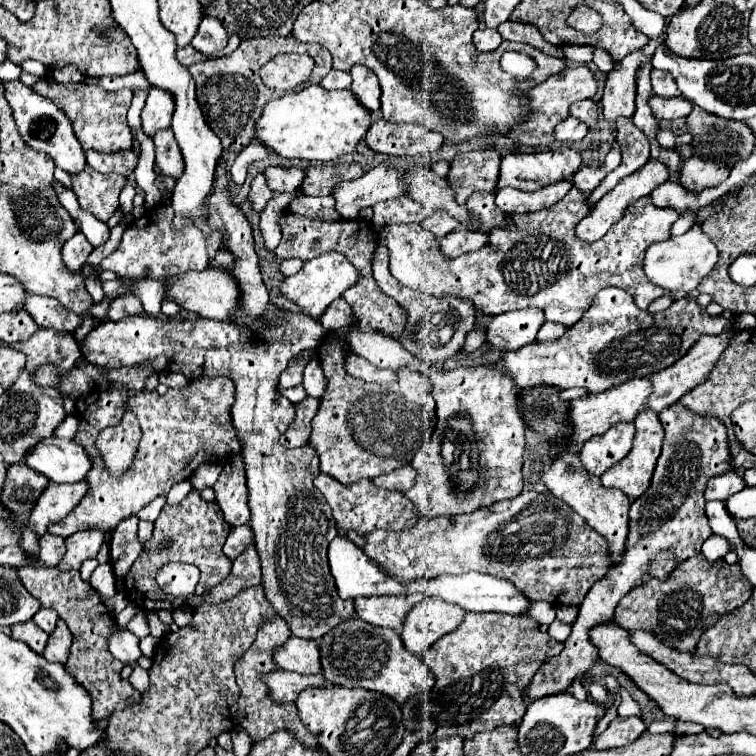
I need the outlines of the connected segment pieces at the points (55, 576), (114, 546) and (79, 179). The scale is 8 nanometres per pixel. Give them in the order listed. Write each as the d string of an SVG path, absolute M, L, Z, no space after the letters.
M22 566L22 568L16 568L16 574L22 580L24 588L28 588L28 592L36 600L42 600L40 604L44 608L54 608L64 622L70 620L68 628L70 632L74 632L74 642L70 648L66 670L76 678L76 682L82 688L88 690L92 698L92 718L102 720L102 718L108 718L116 710L136 706L142 694L134 690L128 680L120 678L124 664L116 660L108 650L108 638L116 632L116 618L102 604L100 594L96 594L96 590L92 590L92 586L80 578L78 570L58 572L58 568L48 568L48 566Z
M132 516L130 520L126 518L124 522L120 522L120 526L112 532L112 540L110 540L110 564L112 570L118 578L124 578L134 560L140 556L140 542L136 536L138 530L138 518Z
M86 166L82 172L70 174L74 194L82 210L90 210L98 220L108 222L108 218L119 208L119 196L126 176L120 174L100 174Z

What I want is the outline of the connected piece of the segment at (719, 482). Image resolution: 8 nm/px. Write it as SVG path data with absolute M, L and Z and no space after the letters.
M728 472L728 474L720 474L720 476L714 476L708 486L706 486L706 500L726 500L730 498L732 494L740 492L744 488L744 480L736 474L736 472Z

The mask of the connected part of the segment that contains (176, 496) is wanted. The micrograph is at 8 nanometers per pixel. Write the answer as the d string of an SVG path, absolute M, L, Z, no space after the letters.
M180 482L180 484L172 486L172 490L166 494L166 504L168 504L168 506L182 504L182 500L188 496L190 490L192 490L192 484L190 484L190 482Z

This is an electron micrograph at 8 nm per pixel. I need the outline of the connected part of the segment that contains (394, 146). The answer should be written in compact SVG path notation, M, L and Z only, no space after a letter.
M374 120L364 140L374 152L394 156L430 154L444 142L442 134L430 132L422 124L392 124L384 120Z

